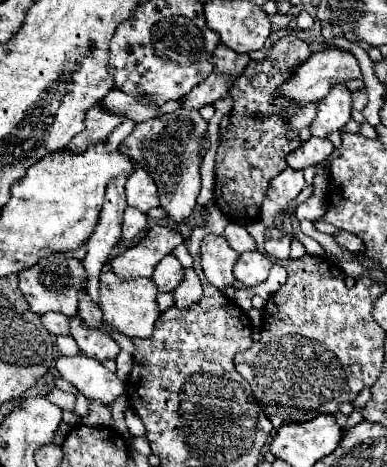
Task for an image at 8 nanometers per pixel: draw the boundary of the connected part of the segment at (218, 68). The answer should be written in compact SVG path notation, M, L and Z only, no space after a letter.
M219 44L211 56L211 62L213 62L213 72L223 72L223 74L237 78L237 76L241 76L243 68L247 66L249 56L237 54L237 52L229 50L227 46Z

